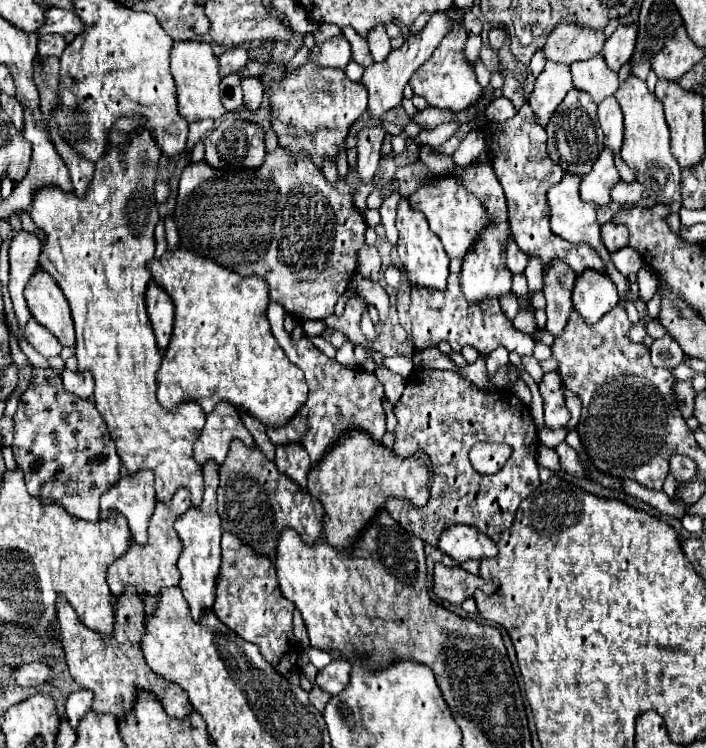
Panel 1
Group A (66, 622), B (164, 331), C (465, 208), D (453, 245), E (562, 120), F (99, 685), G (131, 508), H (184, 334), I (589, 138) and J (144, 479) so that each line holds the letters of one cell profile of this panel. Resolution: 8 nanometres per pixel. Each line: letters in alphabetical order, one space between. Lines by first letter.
A F
B
C D
E I
G J
H

